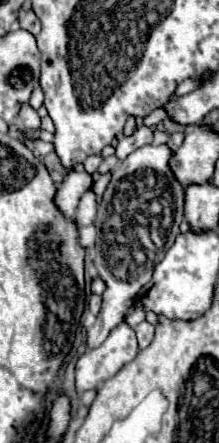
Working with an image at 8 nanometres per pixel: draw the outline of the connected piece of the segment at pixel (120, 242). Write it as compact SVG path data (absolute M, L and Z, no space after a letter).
M143 145L111 173L95 219L95 265L105 281L105 291L101 295L101 311L87 331L87 347L99 347L109 331L125 319L125 313L137 301L139 291L151 281L155 265L179 235L179 225L185 219L185 189L169 167L171 155L173 151L167 145Z

